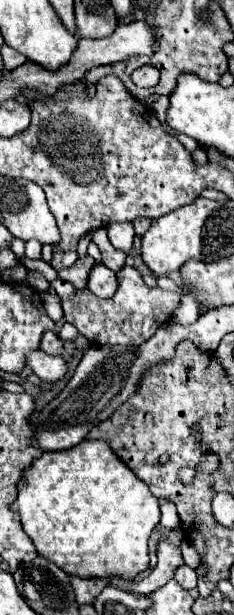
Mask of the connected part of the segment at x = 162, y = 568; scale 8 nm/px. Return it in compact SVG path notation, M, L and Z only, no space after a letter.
M166 541L158 543L156 555L158 555L158 565L156 565L156 569L150 571L150 575L146 579L122 581L122 579L110 577L110 585L118 587L118 589L124 589L124 591L132 591L132 593L142 593L142 595L150 595L150 593L158 591L162 585L166 585L174 577L174 571L184 561L182 561L180 547L176 547L172 543L166 543Z

